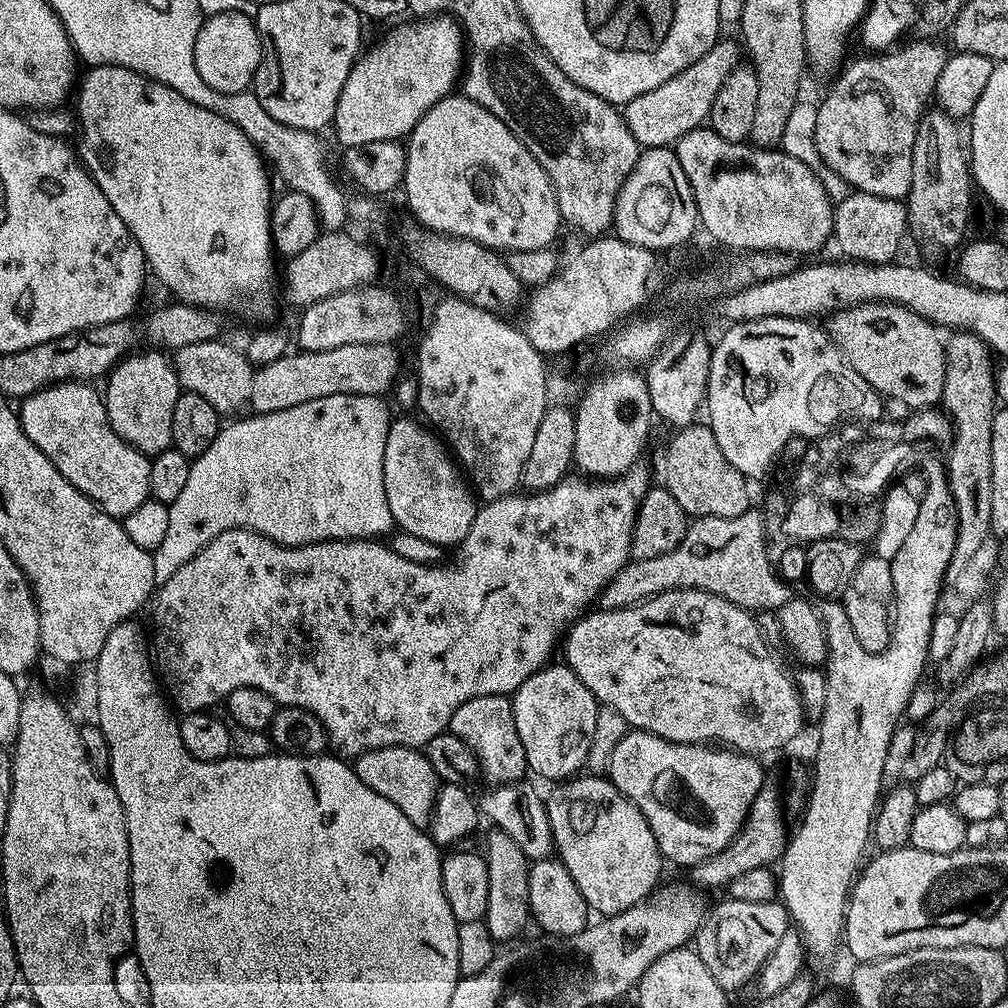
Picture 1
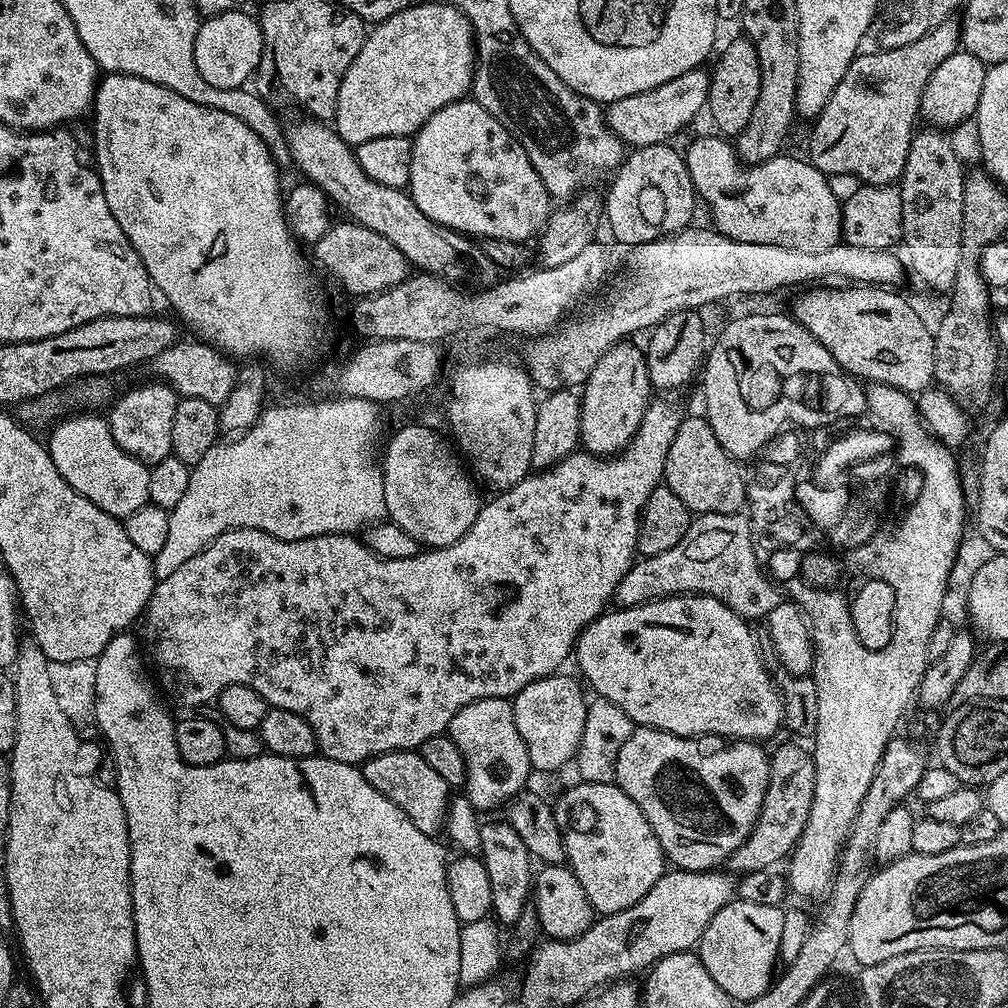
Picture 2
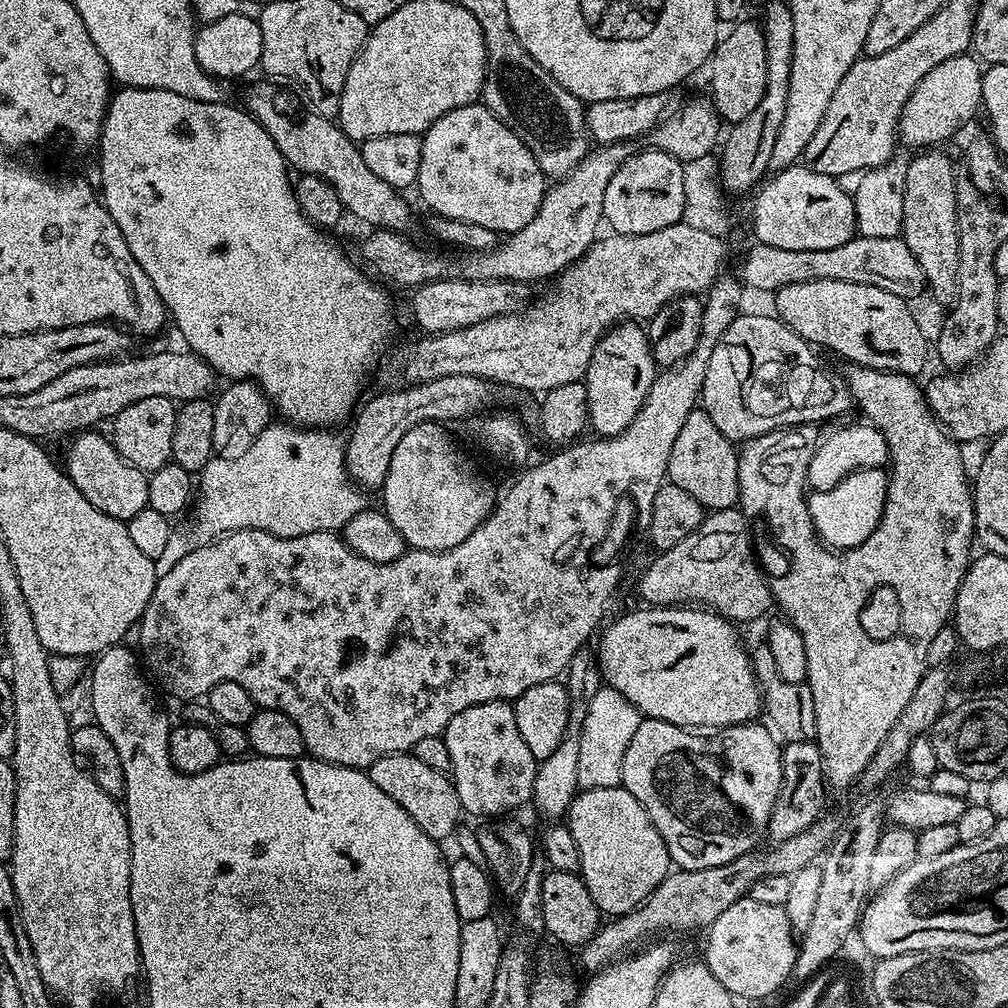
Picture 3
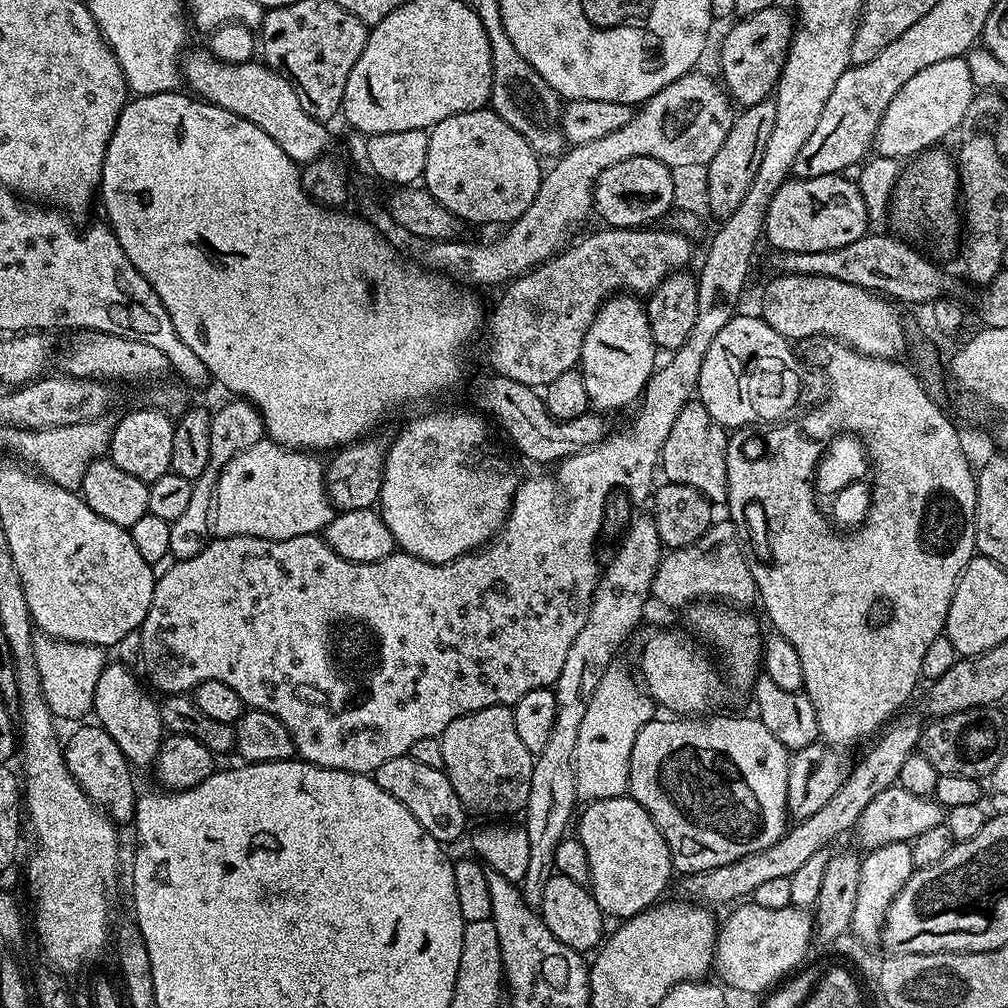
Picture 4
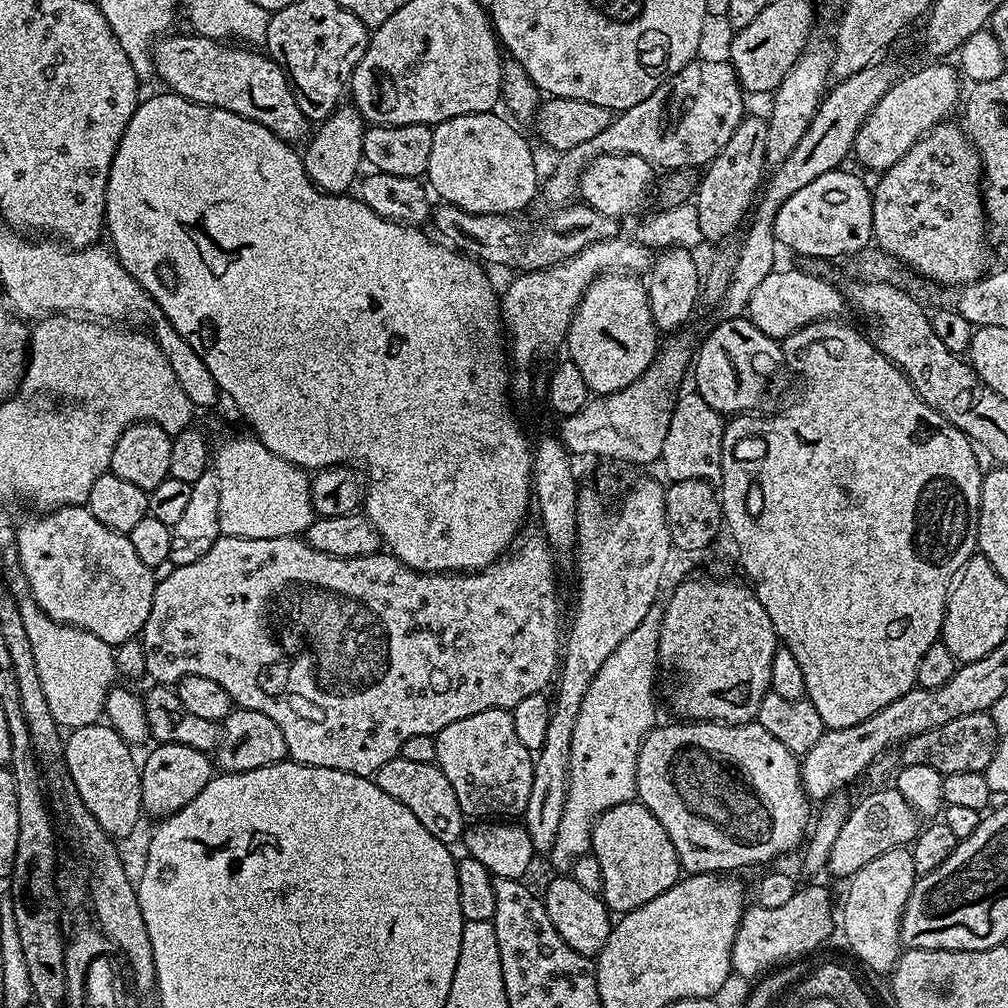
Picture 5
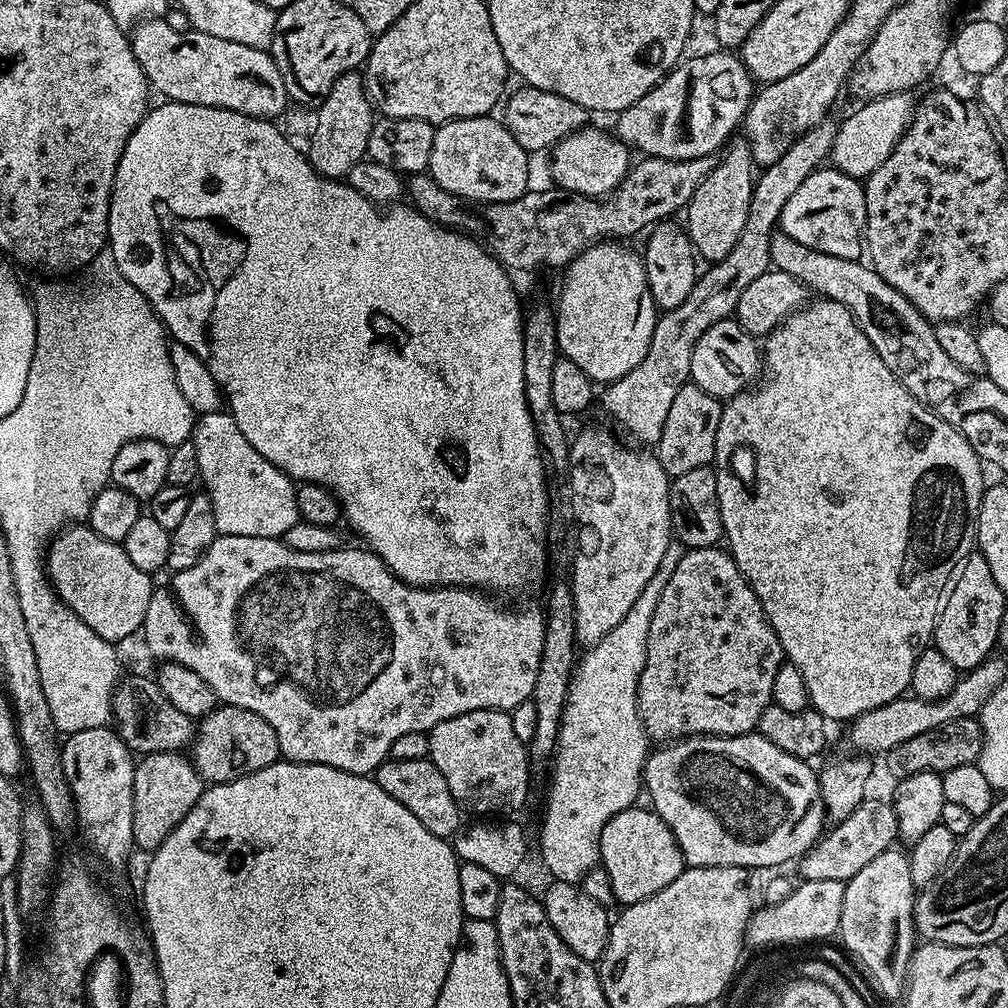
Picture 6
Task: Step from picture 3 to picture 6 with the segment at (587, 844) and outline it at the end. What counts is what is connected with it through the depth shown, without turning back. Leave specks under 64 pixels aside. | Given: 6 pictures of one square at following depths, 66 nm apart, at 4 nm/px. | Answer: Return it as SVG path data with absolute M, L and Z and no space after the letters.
M633 806L622 810L622 814L614 814L614 818L606 822L606 830L602 830L600 839L600 864L604 866L606 874L609 875L615 899L624 906L642 902L650 894L658 894L658 890L670 886L670 882L674 882L674 878L678 878L678 874L682 874L686 867L684 855L670 826L666 826L666 822L662 822L660 815L652 811L651 807L640 807Z

